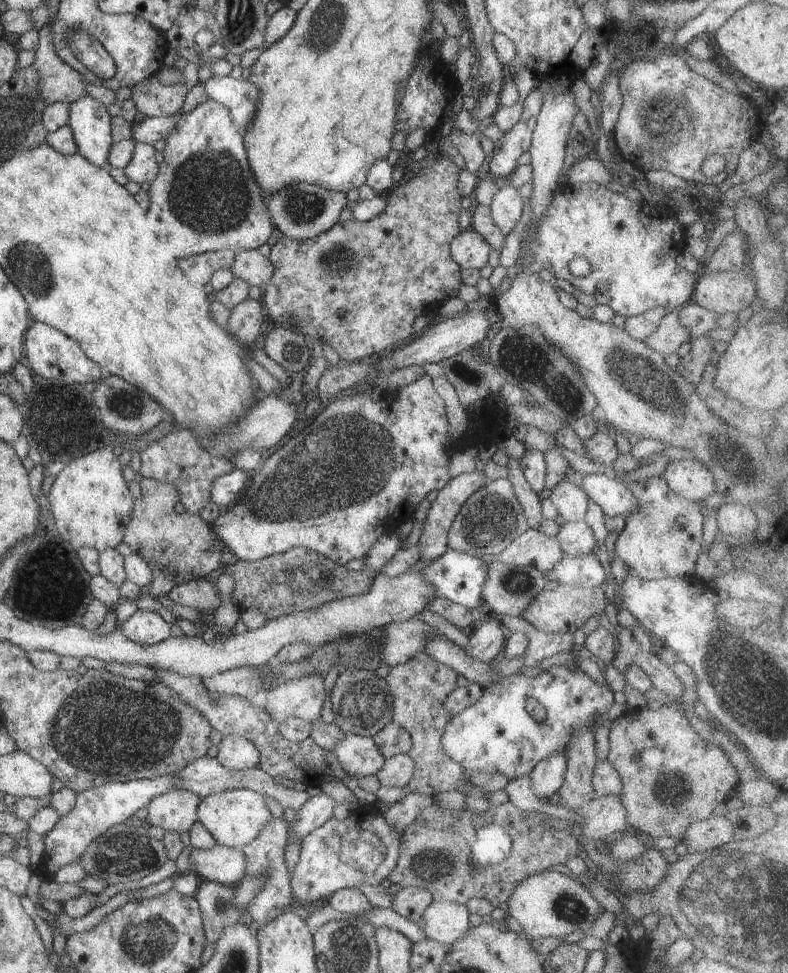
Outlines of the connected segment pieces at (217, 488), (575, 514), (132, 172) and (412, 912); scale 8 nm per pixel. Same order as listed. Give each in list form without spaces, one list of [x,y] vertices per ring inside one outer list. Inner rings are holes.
[[[235,468],[233,472],[228,472],[228,474],[216,478],[212,482],[212,488],[210,488],[211,500],[221,509],[239,502],[242,494],[246,494],[247,487],[250,486],[250,476],[251,474]]]
[[[566,479],[558,482],[553,487],[552,495],[550,496],[550,500],[554,502],[554,506],[558,508],[558,515],[566,523],[584,521],[589,508],[588,498],[584,490],[581,490]]]
[[[135,142],[134,153],[130,163],[124,168],[124,174],[131,182],[152,183],[159,172],[156,162],[156,149],[153,145]]]
[[[412,886],[402,887],[402,890],[395,894],[393,898],[392,909],[414,923],[420,920],[426,908],[434,902],[430,892]]]

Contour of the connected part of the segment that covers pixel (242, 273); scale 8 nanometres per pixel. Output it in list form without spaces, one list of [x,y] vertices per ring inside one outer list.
[[[257,249],[238,251],[232,264],[235,278],[246,280],[250,287],[260,287],[272,278],[272,264]]]

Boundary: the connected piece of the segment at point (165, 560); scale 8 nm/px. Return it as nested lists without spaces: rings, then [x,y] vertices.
[[[142,478],[140,488],[142,495],[134,500],[134,509],[124,532],[123,542],[133,553],[140,555],[152,570],[152,582],[145,587],[145,592],[152,597],[162,598],[168,595],[174,586],[224,569],[224,549],[211,525],[199,514],[175,511],[179,494],[174,484]]]

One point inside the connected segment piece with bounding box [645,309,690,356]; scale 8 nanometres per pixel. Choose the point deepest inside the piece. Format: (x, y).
(670, 334)

